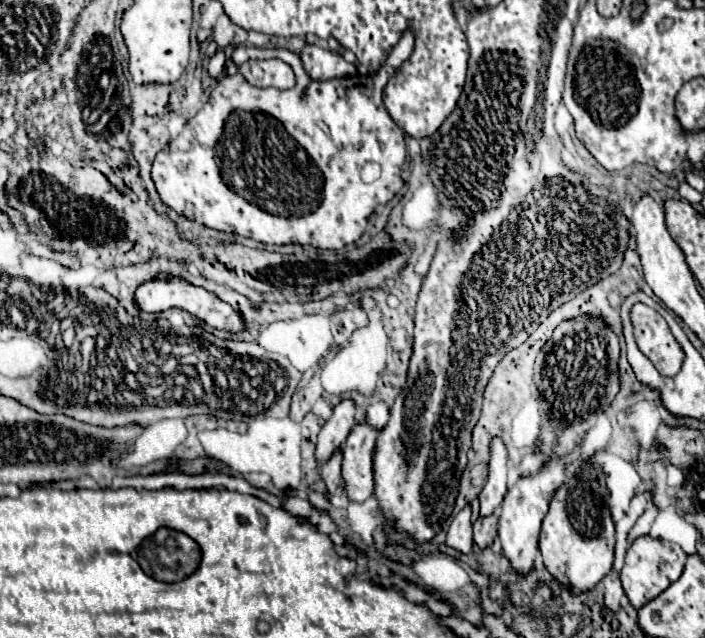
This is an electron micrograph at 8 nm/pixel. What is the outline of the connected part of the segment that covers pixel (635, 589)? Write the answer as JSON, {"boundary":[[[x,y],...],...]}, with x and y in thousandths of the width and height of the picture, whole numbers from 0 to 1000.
{"boundary":[[[906,840],[904,846],[898,846],[898,853],[889,859],[887,887],[881,893],[881,912],[895,947],[901,953],[909,953],[926,937],[932,937],[943,922],[949,922],[966,903],[972,875],[974,868],[966,862],[963,853],[938,843],[923,843],[923,840]]]}

